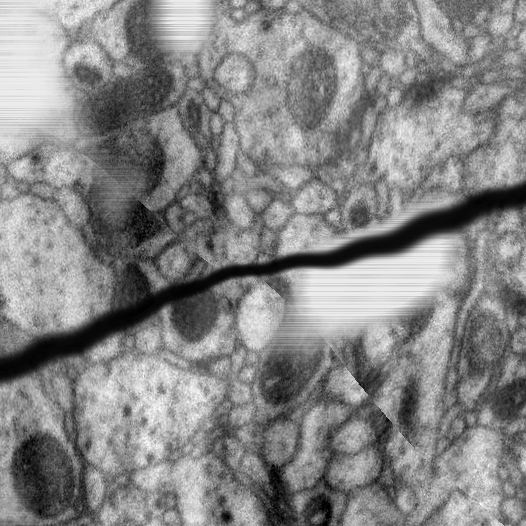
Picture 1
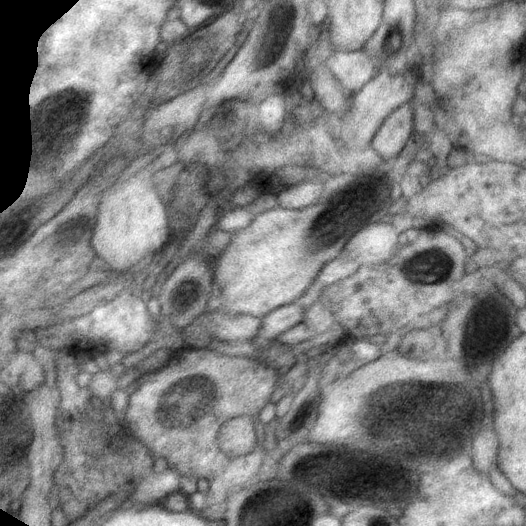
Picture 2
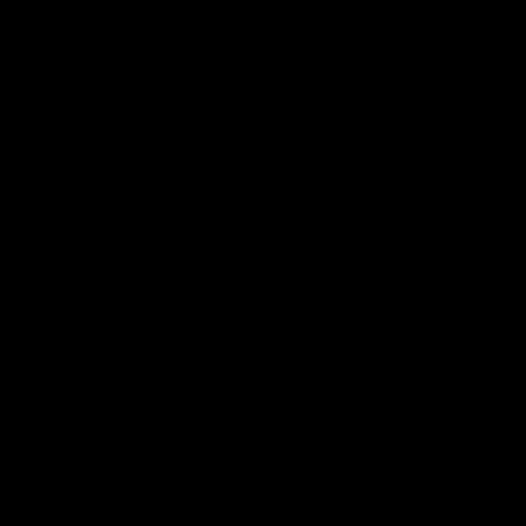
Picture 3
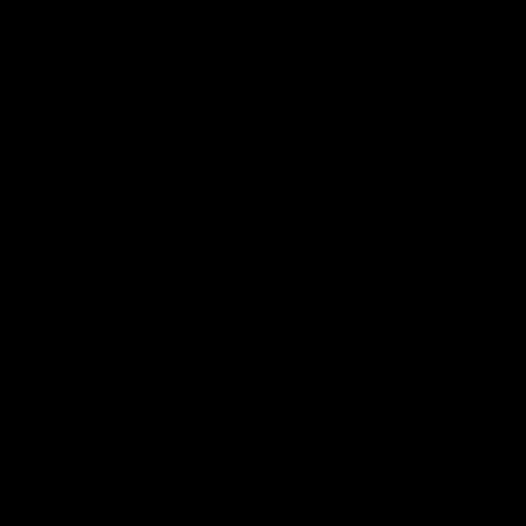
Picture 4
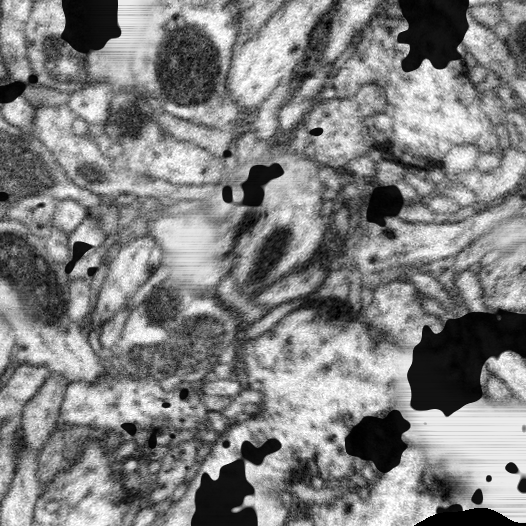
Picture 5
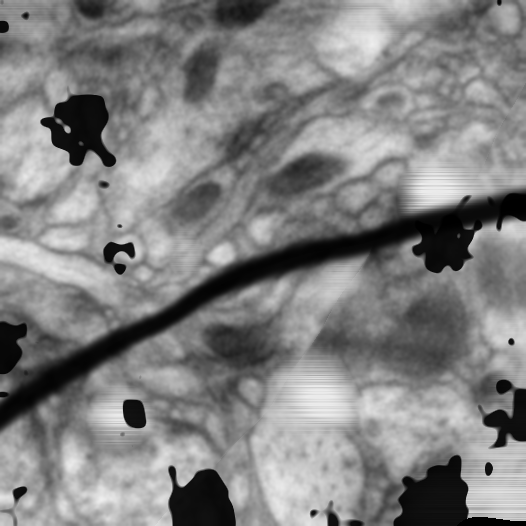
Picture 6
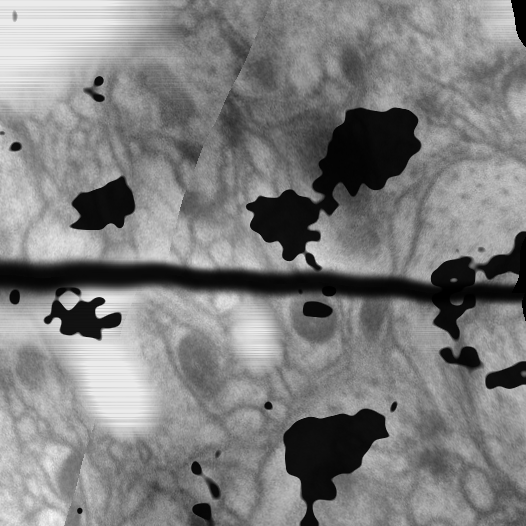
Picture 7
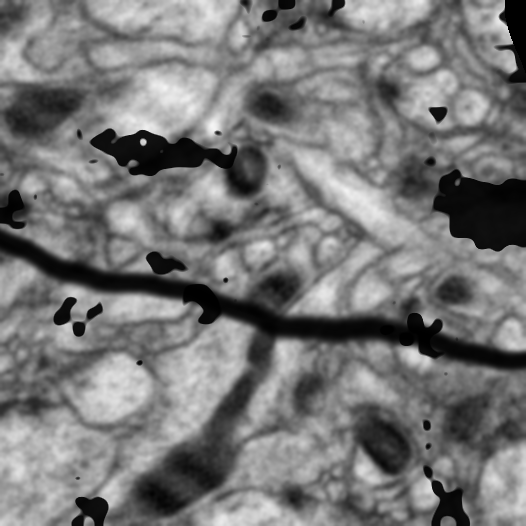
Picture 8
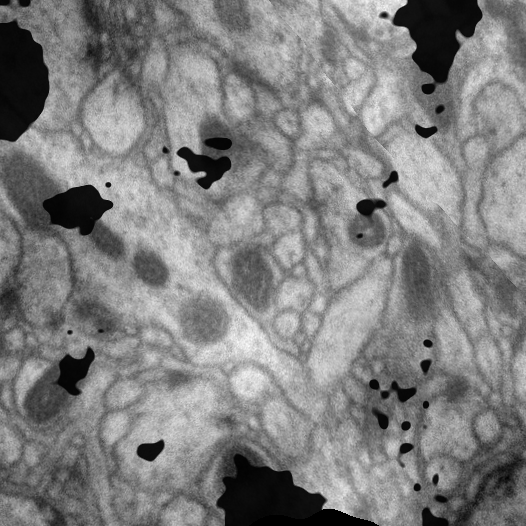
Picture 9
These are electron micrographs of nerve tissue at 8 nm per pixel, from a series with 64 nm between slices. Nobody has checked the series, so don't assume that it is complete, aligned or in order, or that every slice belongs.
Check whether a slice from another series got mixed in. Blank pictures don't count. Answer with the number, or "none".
5

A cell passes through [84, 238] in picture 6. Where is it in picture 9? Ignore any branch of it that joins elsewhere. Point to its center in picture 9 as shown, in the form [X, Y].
[287, 432]

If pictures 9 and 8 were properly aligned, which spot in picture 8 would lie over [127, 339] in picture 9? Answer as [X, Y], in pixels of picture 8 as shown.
[322, 355]

